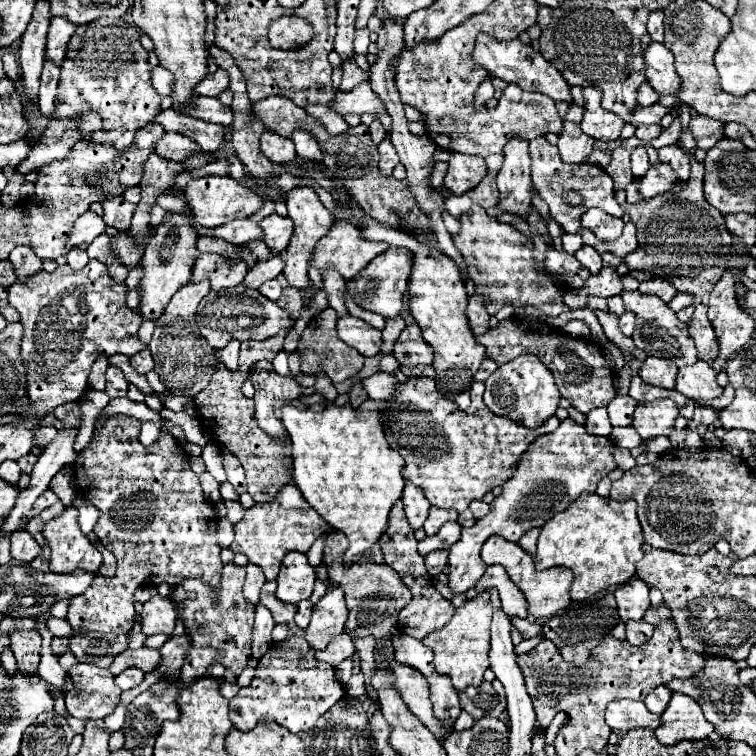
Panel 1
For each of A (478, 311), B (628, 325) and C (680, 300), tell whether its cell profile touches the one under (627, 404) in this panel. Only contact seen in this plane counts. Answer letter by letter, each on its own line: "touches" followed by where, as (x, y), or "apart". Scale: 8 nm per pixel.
A: apart
B: apart
C: apart

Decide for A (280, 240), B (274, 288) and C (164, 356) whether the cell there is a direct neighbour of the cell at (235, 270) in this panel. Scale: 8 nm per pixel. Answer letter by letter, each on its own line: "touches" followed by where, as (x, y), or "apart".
A: apart
B: apart
C: touches (202, 279)

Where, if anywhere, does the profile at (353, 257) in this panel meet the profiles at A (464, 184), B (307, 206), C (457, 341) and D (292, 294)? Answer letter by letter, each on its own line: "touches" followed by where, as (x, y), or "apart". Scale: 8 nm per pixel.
A: apart
B: touches (318, 241)
C: touches (367, 238)
D: apart

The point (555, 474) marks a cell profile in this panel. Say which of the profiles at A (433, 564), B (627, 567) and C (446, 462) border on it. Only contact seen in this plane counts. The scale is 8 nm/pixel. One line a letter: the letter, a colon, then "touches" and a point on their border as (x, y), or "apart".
A: touches (448, 555)
B: touches (567, 506)
C: touches (533, 440)

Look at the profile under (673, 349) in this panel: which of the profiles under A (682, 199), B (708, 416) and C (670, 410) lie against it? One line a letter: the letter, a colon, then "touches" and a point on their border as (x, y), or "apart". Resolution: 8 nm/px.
A: touches (692, 341)
B: apart
C: apart

